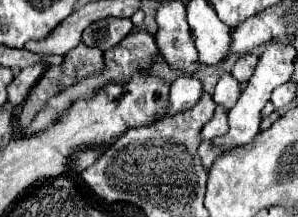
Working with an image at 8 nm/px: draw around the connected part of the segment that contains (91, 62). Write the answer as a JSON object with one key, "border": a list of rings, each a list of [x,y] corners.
{"border":[[[79,44],[73,48],[59,66],[49,66],[45,74],[39,78],[39,82],[31,88],[23,110],[19,114],[19,126],[27,128],[33,116],[45,106],[47,98],[69,88],[79,78],[89,76],[91,72],[99,72],[103,68],[103,52],[97,48],[89,48],[85,44]]]}

